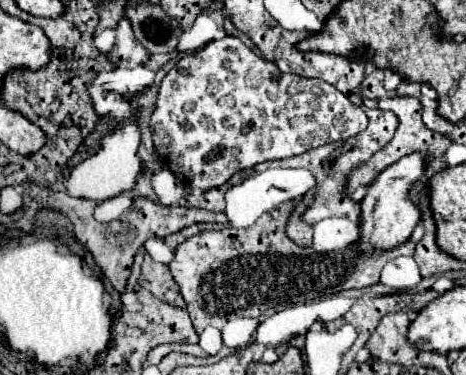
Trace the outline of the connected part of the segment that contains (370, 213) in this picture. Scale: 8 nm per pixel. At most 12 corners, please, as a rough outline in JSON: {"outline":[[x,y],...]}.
{"outline":[[425,154],[387,166],[361,200],[361,250],[395,248],[421,220],[409,192]]}

